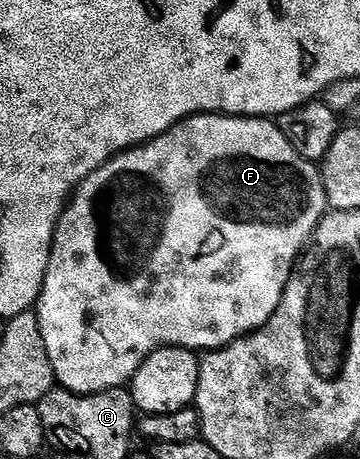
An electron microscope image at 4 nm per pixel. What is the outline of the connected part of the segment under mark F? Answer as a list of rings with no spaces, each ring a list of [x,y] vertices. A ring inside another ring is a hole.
[[[222,114],[190,116],[190,118],[175,124],[168,132],[163,132],[157,138],[138,144],[135,148],[129,148],[126,152],[118,153],[114,158],[108,160],[107,163],[102,164],[93,174],[89,174],[89,178],[85,178],[83,183],[75,189],[67,207],[63,209],[62,216],[59,217],[59,225],[55,228],[55,240],[51,244],[51,257],[47,263],[43,292],[39,295],[37,315],[41,326],[41,338],[45,338],[45,354],[49,354],[49,362],[53,366],[53,374],[58,387],[65,388],[69,392],[76,392],[82,396],[88,396],[94,392],[104,392],[110,388],[121,388],[130,385],[131,379],[137,374],[137,370],[145,362],[148,354],[155,352],[159,348],[190,348],[192,350],[223,348],[226,344],[240,340],[247,333],[255,332],[262,324],[269,322],[269,318],[277,310],[277,306],[283,297],[285,286],[289,282],[289,278],[297,261],[300,259],[303,249],[311,241],[311,236],[315,233],[315,227],[320,224],[328,211],[329,205],[325,194],[325,186],[323,185],[322,171],[316,165],[310,164],[305,158],[301,158],[301,154],[297,154],[297,150],[293,150],[293,146],[289,146],[285,134],[281,134],[278,123],[271,118],[225,116]]]

